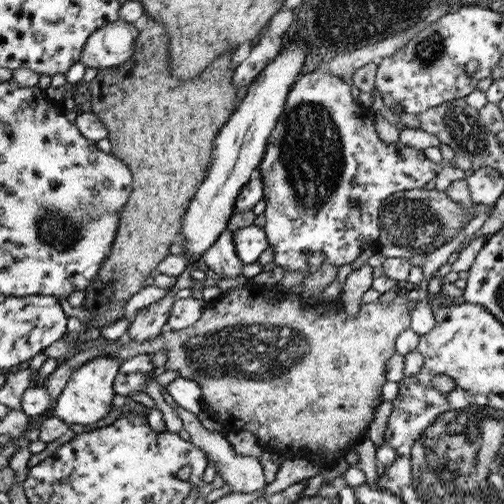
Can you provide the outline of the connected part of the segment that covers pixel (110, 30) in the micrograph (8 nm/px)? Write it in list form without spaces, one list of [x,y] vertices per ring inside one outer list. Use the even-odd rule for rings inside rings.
[[[122,19],[108,23],[91,35],[81,62],[98,70],[121,66],[134,55],[138,35],[134,23]]]

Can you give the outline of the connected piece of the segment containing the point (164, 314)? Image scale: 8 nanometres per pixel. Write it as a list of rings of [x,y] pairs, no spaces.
[[[167,293],[158,302],[140,310],[129,325],[126,337],[142,344],[160,336],[160,332],[167,328],[174,301],[174,294]]]

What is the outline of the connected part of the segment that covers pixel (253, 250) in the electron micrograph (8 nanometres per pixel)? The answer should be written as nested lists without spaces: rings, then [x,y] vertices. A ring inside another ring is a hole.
[[[254,224],[234,231],[233,241],[242,264],[257,262],[258,257],[269,247],[266,231]]]

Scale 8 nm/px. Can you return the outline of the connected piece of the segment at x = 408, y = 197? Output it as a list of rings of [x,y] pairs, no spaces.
[[[413,189],[392,194],[379,208],[381,232],[377,249],[384,258],[410,258],[425,254],[433,246],[440,246],[456,238],[463,228],[480,214],[490,214],[493,205],[472,203],[472,207],[462,207],[462,203],[451,200],[446,192]]]

